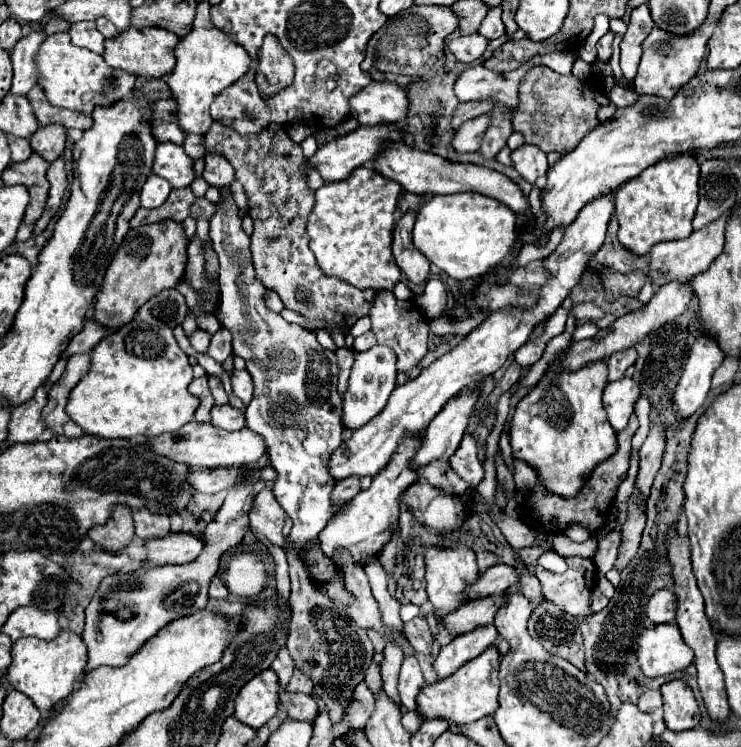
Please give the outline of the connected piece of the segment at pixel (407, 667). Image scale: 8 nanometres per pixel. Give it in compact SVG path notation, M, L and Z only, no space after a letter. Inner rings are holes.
M406 656L404 662L402 662L400 682L398 682L400 700L402 700L406 710L416 708L416 696L418 696L422 684L424 684L424 676L422 676L422 670L420 670L416 656Z

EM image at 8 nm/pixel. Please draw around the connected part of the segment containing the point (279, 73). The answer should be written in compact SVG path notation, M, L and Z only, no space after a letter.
M268 34L258 52L260 64L256 68L258 90L268 98L274 96L280 88L286 88L294 80L294 62L286 48L282 48L278 36Z

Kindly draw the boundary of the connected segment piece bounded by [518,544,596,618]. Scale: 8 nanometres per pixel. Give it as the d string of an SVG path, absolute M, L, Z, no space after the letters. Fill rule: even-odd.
M544 544L544 546L536 546L536 548L522 548L518 554L520 558L524 560L526 566L532 566L534 568L534 574L538 576L540 584L542 584L542 592L546 596L546 600L550 600L552 604L556 604L558 608L562 608L564 612L576 616L576 618L586 618L586 616L592 616L592 608L590 608L590 594L594 590L594 584L596 584L596 566L592 564L594 560L590 558L580 558L580 556L574 556L574 558L566 558L568 562L568 570L564 574L554 574L554 572L548 572L544 568L538 566L538 556L542 552L550 550L550 544Z

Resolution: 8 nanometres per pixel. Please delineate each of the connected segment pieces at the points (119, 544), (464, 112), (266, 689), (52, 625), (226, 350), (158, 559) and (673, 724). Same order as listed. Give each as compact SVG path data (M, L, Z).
M116 506L110 520L104 526L94 526L88 536L94 540L94 544L108 552L122 552L134 538L132 510L126 506Z
M480 100L480 102L462 102L458 104L454 118L452 118L452 128L458 128L460 124L464 124L466 120L472 120L480 114L486 114L494 108L494 100Z
M270 668L254 676L236 696L234 716L252 728L262 728L274 714L280 698L280 682Z
M16 608L6 624L2 626L2 632L8 634L14 642L18 638L40 638L40 640L52 640L58 636L58 612L42 612L38 608Z
M220 328L210 342L208 356L212 356L216 362L224 362L232 354L232 336L226 332L226 328Z
M190 532L168 534L160 540L146 542L146 548L148 548L148 560L154 566L186 564L190 560L196 560L196 556L202 552L202 538Z
M670 680L662 686L664 722L670 730L690 730L700 724L700 706L692 688L682 680Z

